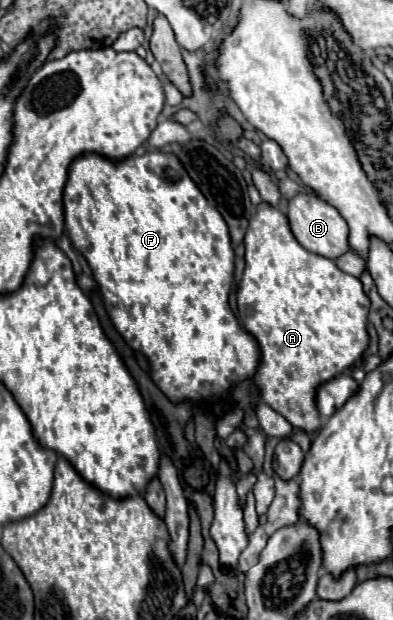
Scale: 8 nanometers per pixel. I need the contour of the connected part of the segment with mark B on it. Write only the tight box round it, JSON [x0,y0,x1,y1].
[286,193,350,259]

